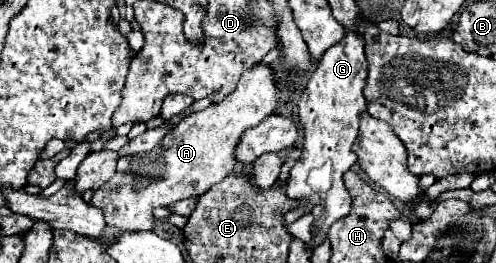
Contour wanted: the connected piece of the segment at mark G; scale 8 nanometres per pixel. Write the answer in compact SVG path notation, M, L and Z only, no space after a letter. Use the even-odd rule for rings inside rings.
M347 31L343 41L335 43L333 47L329 47L323 53L317 69L313 71L313 75L311 75L311 79L309 79L309 83L307 83L301 99L299 99L299 121L303 125L303 153L301 153L301 159L291 167L289 183L287 183L287 195L293 199L299 199L301 205L313 203L313 205L325 207L321 219L313 223L317 227L317 235L311 239L309 247L317 247L327 237L327 229L331 227L331 223L337 221L339 217L345 217L351 209L351 199L349 199L349 193L343 185L343 173L347 169L351 169L351 165L357 161L357 155L353 153L351 147L353 147L353 141L355 141L357 131L359 131L361 113L367 109L367 99L363 97L365 85L367 85L365 39L357 31Z

